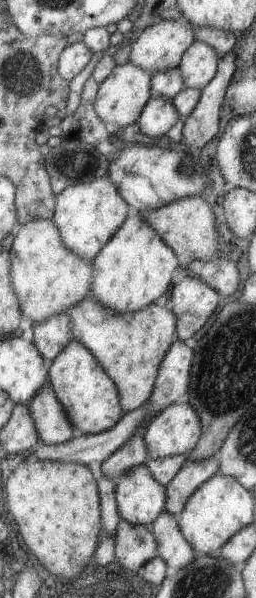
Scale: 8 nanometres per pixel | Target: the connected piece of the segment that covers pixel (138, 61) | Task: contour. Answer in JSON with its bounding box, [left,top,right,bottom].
[129,19,194,77]

